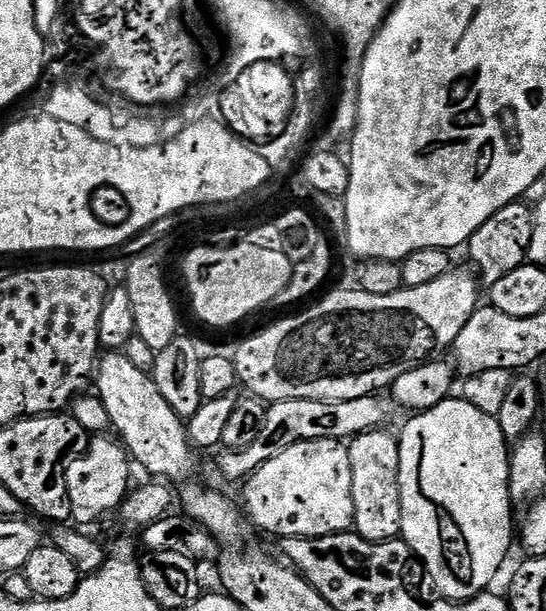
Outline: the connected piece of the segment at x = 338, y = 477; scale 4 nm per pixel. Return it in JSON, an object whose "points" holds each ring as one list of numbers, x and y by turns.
{"points":[[337,439,304,441,284,449,280,457,272,457,259,471,245,480,246,503,244,511,249,522,262,531,271,531,277,537,324,537,349,532,354,526,352,501,352,461,350,448]]}

